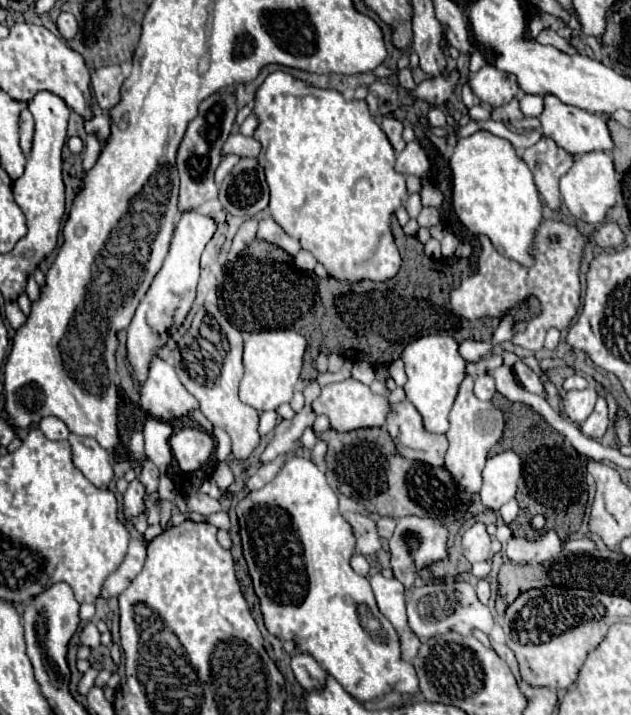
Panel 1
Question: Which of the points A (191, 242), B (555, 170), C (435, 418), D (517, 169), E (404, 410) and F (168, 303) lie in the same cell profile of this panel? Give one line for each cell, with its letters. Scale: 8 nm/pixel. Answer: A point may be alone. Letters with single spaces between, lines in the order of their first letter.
A F
B
C
D
E

